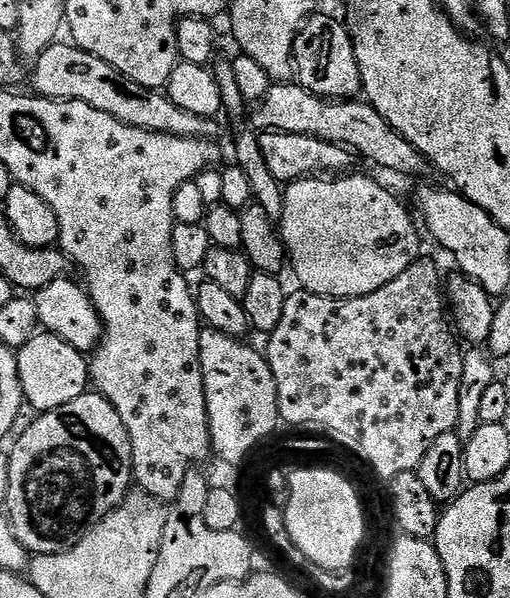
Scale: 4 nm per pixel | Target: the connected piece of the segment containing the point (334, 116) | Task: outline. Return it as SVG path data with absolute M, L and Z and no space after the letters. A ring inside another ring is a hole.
M278 81L252 111L253 130L259 133L283 131L293 135L307 135L335 143L355 156L363 155L370 163L395 171L398 175L411 175L422 179L428 172L426 158L380 113L365 101L327 101L321 95L308 93L294 81ZM358 154L358 155L357 155Z

